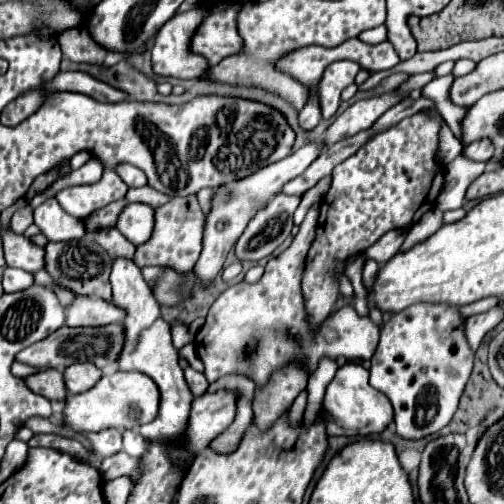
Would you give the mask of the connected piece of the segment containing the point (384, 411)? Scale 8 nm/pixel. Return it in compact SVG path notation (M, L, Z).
M345 364L337 370L335 378L327 386L325 398L325 420L327 420L327 432L329 436L369 436L369 434L381 434L391 422L393 422L393 406L387 396L383 396L379 390L375 390L369 384L369 370L357 364Z

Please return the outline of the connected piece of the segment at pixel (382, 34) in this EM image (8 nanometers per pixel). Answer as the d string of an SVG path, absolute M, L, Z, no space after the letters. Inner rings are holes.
M379 26L379 28L373 28L373 30L365 30L359 34L359 40L365 42L365 44L379 44L383 40L387 40L387 32L385 32L385 26Z

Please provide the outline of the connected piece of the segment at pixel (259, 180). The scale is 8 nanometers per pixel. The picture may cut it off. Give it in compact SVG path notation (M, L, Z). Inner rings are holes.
M321 142L307 144L307 146L299 148L299 150L295 150L293 154L289 154L285 160L273 162L273 164L269 164L265 168L259 168L255 174L251 174L247 178L233 180L233 182L227 182L227 184L221 184L221 186L213 188L211 210L205 216L205 228L203 228L203 252L201 252L201 256L199 256L197 264L195 264L199 284L209 284L219 274L229 250L235 246L235 242L243 234L243 230L247 228L249 220L281 192L285 182L289 182L289 180L297 178L299 174L303 174L305 168L321 154L321 150L323 150Z

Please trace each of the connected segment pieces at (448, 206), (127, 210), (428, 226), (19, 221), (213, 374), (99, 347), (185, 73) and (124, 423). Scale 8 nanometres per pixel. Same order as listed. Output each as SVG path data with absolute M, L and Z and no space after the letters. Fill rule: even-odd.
M457 156L451 164L445 166L445 182L437 196L437 206L443 212L461 208L469 184L477 176L481 176L483 170L485 170L485 162L473 162L473 160L465 160L463 156Z
M131 202L121 210L115 226L135 246L143 244L153 230L153 208L141 202Z
M431 208L431 210L425 212L425 214L421 216L421 220L409 230L409 234L407 234L407 238L405 238L403 246L401 246L401 250L411 248L413 244L417 244L417 242L429 238L429 234L433 234L433 232L439 230L439 226L443 226L443 212L441 212L439 208Z
M27 204L13 214L13 218L9 220L9 230L15 232L15 234L23 234L31 224L33 224L33 210Z
M313 204L299 226L293 244L283 254L267 262L261 280L257 284L239 282L229 286L211 306L205 324L195 336L195 348L205 366L205 378L209 384L227 374L241 374L251 378L257 388L263 388L271 380L273 372L289 364L305 364L303 368L311 376L321 358L337 360L343 356L349 360L373 356L379 342L379 328L367 316L359 316L353 306L343 306L327 316L325 326L331 326L337 332L335 342L325 342L309 324L301 280L307 252L315 238L317 218L319 204Z
M107 324L99 328L63 326L51 332L47 338L17 352L15 360L33 368L67 368L75 362L93 362L97 368L105 368L117 360L117 352L121 352L121 340L121 324Z
M189 10L171 18L155 36L153 44L153 71L175 78L195 78L207 72L207 64L195 62L191 50L193 34L203 22L201 10Z
M115 372L103 376L91 390L67 398L63 410L63 422L75 432L99 432L105 428L137 430L137 426L155 420L159 410L159 388L157 384L141 372Z

